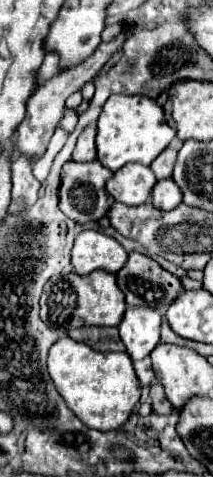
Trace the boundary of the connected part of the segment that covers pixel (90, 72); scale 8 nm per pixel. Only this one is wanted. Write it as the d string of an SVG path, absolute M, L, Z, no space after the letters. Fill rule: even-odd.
M120 32L120 38L114 38L110 42L102 42L100 44L100 50L96 50L96 54L92 54L92 58L88 58L88 62L84 62L84 66L80 66L78 70L66 70L64 74L60 76L54 76L52 80L44 82L42 86L38 86L32 94L32 98L28 98L28 106L26 106L26 116L24 120L20 122L20 126L16 128L18 132L18 152L22 154L28 154L28 156L36 156L36 154L44 154L46 152L46 146L48 146L48 140L52 138L54 130L56 130L56 124L60 122L60 118L64 116L64 102L70 94L74 94L76 90L80 90L86 82L90 82L102 68L104 64L122 48L126 40L126 34Z

